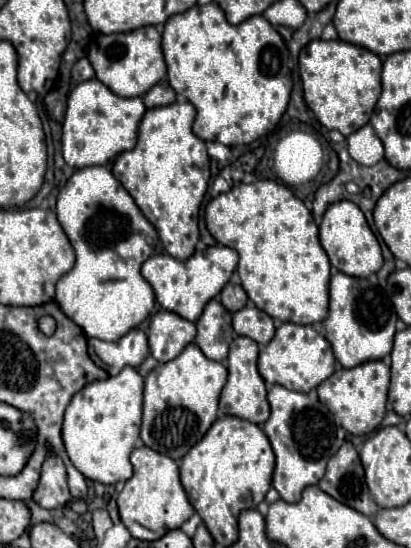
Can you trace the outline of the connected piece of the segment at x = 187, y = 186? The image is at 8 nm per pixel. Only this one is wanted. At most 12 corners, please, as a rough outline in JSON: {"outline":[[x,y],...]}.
{"outline":[[190,102],[150,108],[114,176],[176,260],[210,180]]}

